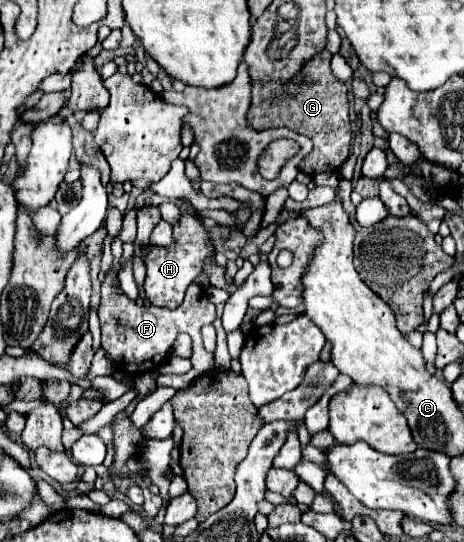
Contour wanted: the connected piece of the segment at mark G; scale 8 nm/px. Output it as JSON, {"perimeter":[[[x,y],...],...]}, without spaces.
{"perimeter":[[[323,49],[315,53],[309,63],[301,67],[301,73],[293,81],[253,81],[253,101],[249,109],[249,125],[257,131],[269,127],[287,127],[291,131],[307,135],[315,149],[301,163],[301,171],[307,175],[337,171],[339,165],[349,157],[351,149],[351,123],[349,123],[349,103],[347,87],[337,81],[331,73],[331,53]]]}

